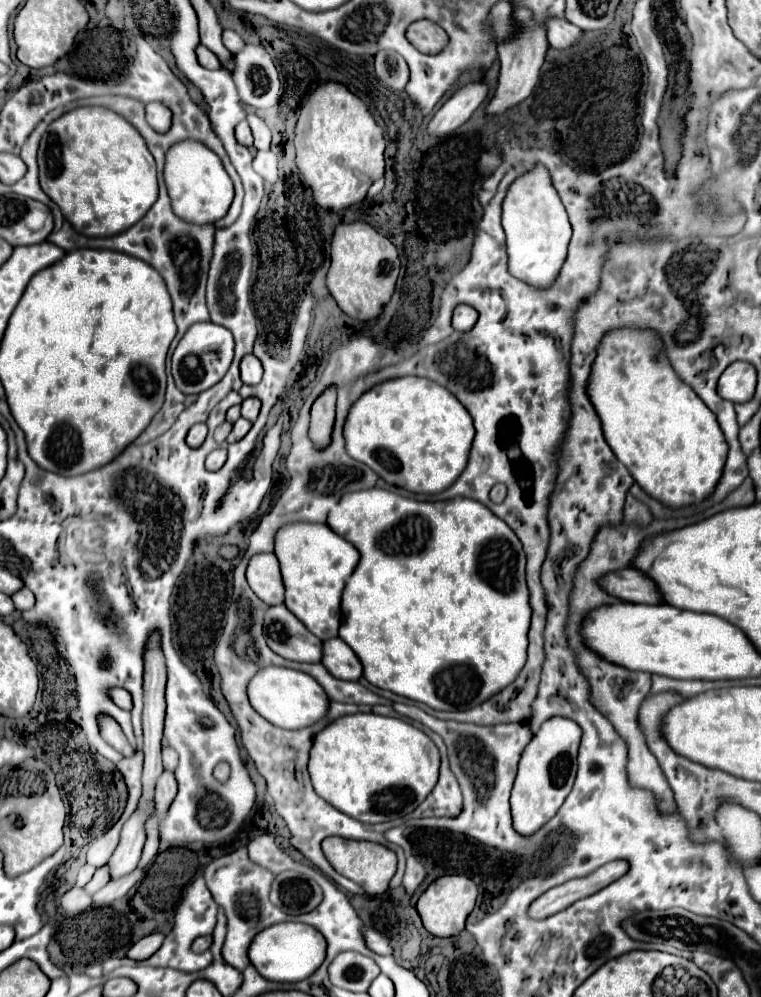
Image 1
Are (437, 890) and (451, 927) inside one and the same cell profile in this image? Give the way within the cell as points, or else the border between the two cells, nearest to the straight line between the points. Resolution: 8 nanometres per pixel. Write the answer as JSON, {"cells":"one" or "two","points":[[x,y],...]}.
{"cells":"one","points":[[454,907]]}

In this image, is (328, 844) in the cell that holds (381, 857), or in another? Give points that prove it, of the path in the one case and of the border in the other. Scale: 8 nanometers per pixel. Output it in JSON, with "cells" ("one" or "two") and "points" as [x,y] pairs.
{"cells":"one","points":[[346,856]]}

